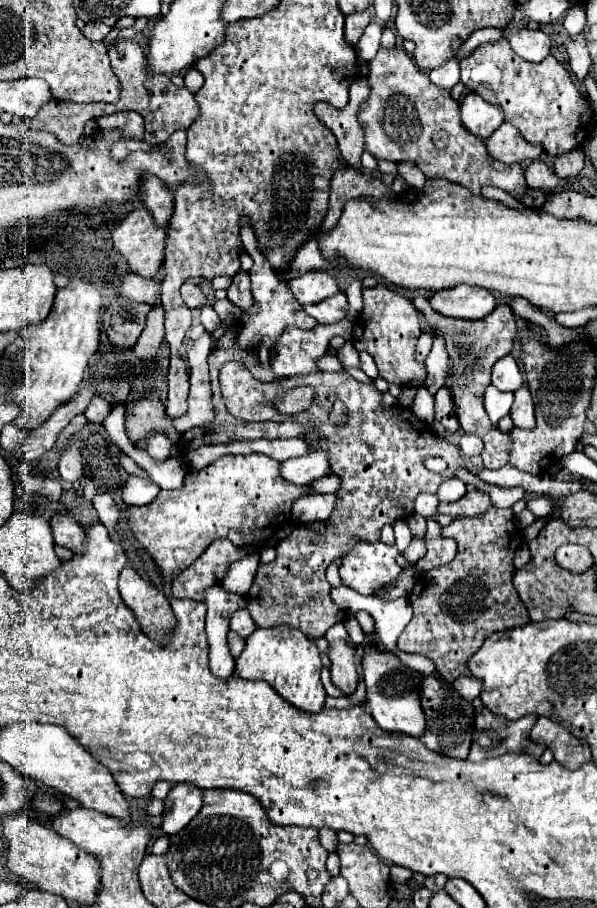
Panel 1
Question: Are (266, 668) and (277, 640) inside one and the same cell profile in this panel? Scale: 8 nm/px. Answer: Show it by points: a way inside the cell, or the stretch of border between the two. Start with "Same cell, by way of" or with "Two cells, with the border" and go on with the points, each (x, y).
Same cell, by way of (270, 655)

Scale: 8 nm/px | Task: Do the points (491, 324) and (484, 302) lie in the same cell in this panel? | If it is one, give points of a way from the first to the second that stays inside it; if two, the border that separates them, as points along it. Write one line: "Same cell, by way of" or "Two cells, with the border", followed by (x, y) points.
Two cells, with the border (429, 299), (430, 305), (436, 313), (446, 317), (462, 319), (483, 319), (497, 305)

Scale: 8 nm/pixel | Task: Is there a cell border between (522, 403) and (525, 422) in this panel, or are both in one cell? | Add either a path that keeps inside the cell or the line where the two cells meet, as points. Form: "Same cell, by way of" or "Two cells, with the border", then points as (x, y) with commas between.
Same cell, by way of (529, 411)

